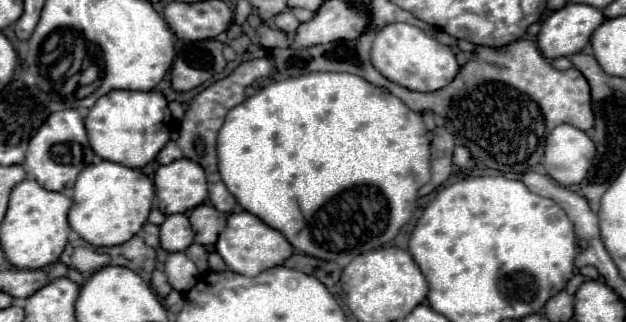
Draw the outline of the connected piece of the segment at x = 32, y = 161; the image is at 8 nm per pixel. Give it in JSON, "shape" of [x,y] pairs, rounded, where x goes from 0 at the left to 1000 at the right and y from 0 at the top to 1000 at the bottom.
{"shape":[[[97,342],[97,348],[85,348],[69,391],[59,404],[59,416],[50,429],[46,441],[46,466],[43,466],[43,491],[40,491],[40,522],[50,547],[56,547],[56,559],[75,584],[75,590],[88,590],[97,596],[104,584],[113,584],[126,547],[126,534],[142,516],[149,503],[152,478],[142,460],[142,435],[139,435],[139,410],[133,391],[133,366],[123,342]]]}

